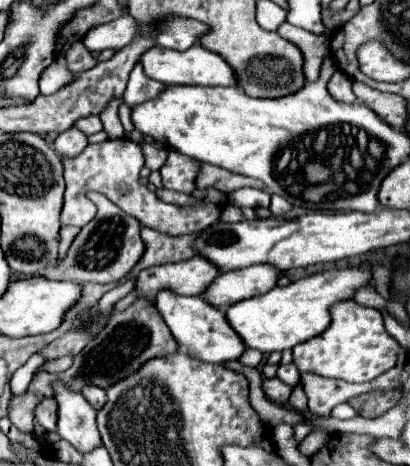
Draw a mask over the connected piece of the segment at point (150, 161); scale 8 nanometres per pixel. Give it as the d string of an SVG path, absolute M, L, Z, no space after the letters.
M142 144L142 150L144 150L145 166L150 170L160 170L165 164L168 158L168 148L164 144Z

